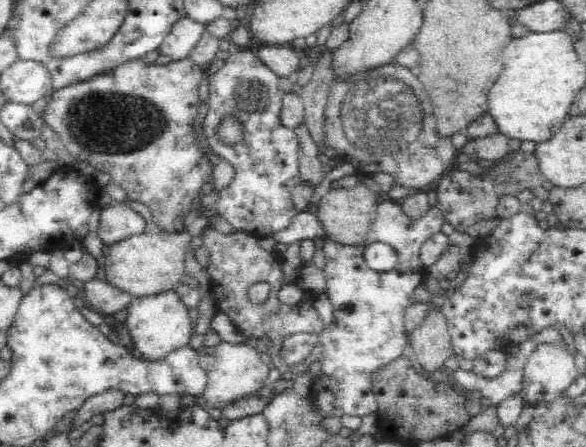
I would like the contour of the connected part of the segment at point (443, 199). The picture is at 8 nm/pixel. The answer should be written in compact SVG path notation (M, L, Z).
M511 149L507 154L493 161L491 166L483 168L480 173L452 167L438 178L432 188L436 190L438 198L436 207L443 212L446 222L452 224L455 230L466 233L473 224L497 216L497 206L501 196L517 196L526 188L534 189L541 186L545 180L534 153Z

